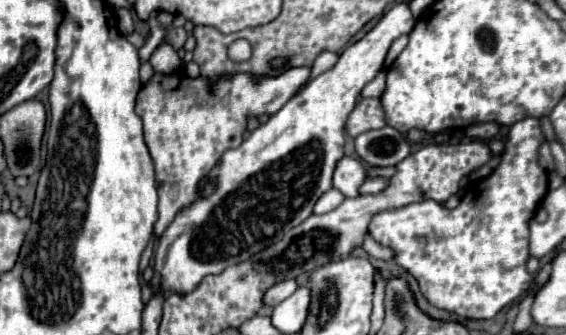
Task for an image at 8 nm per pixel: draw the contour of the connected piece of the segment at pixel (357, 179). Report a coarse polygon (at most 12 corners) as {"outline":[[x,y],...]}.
{"outline":[[344,157],[334,171],[334,187],[344,197],[358,197],[366,169]]}

